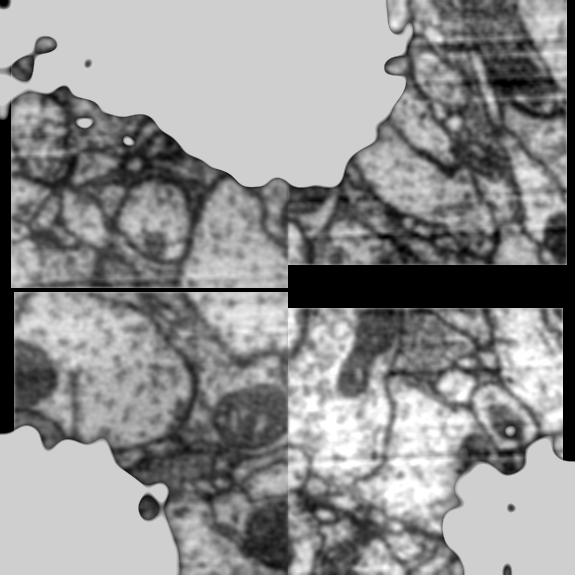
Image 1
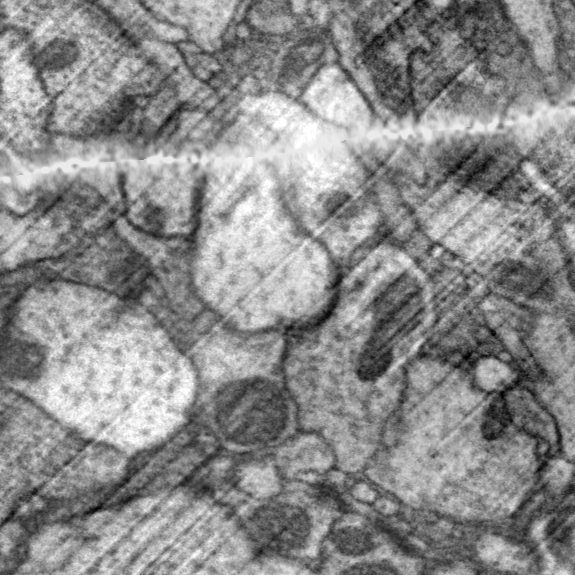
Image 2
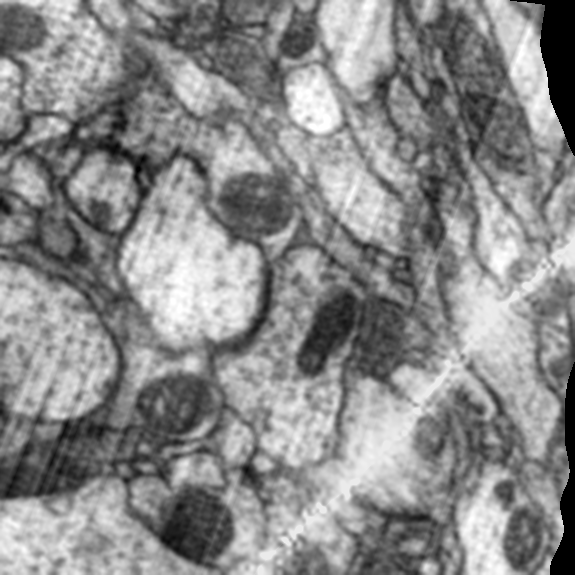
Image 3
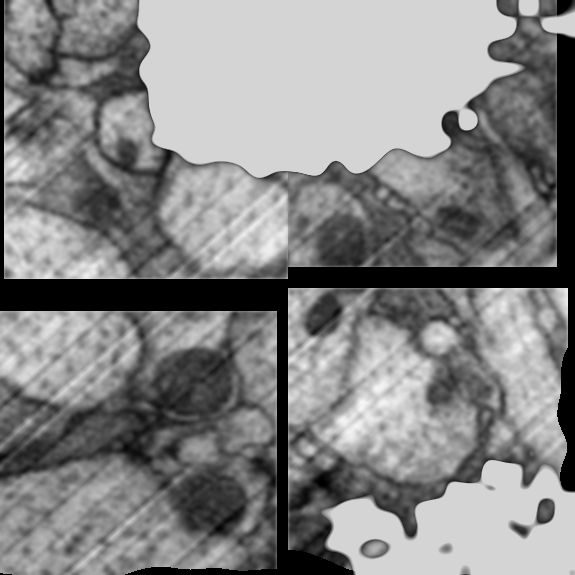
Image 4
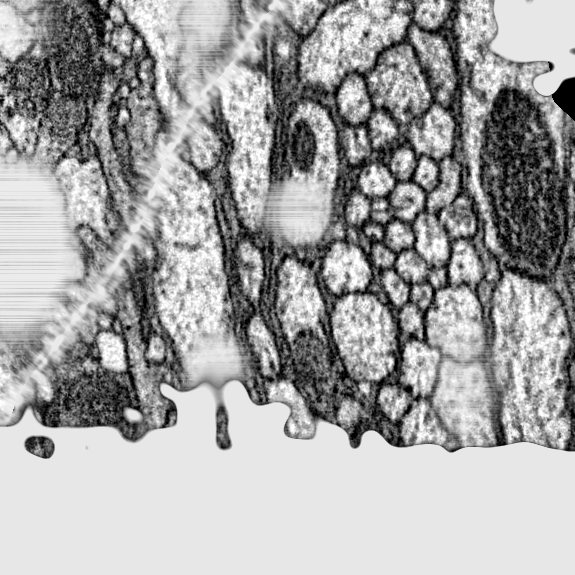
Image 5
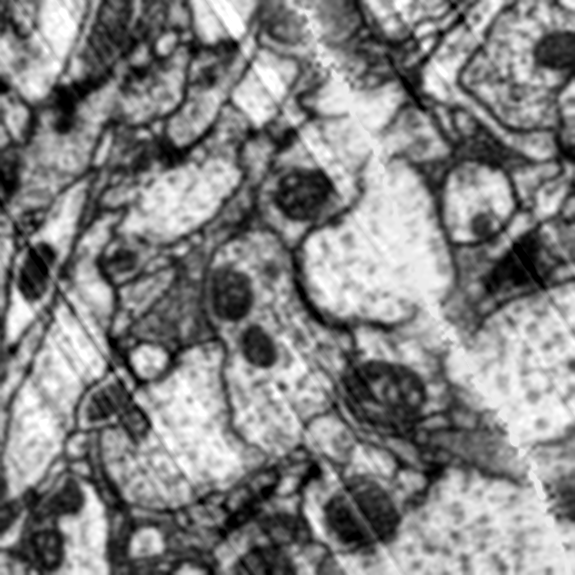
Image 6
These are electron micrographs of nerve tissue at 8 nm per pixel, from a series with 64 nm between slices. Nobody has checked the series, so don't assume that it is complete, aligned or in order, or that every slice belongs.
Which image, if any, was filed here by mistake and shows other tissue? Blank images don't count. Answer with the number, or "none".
5

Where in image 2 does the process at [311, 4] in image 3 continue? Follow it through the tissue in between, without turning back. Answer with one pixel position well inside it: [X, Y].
[318, 9]

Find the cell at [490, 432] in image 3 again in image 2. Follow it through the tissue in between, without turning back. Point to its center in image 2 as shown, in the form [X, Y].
[557, 475]

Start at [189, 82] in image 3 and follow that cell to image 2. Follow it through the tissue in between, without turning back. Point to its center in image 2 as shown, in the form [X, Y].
[298, 132]

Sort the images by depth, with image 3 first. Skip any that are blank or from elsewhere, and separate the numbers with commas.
3, 1, 6, 4, 2

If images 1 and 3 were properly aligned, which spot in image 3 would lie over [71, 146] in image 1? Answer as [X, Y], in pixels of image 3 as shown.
[26, 107]

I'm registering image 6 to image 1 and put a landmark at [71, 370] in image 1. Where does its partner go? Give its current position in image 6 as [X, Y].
[573, 359]

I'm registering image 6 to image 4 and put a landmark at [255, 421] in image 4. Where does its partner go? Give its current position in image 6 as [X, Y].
[320, 430]

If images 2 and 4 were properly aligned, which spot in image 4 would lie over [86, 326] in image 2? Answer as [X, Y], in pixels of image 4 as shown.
[50, 253]

